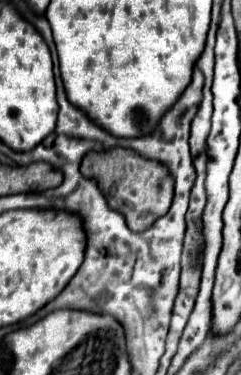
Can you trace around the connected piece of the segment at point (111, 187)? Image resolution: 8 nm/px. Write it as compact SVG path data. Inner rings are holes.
M111 147L107 151L89 151L81 163L81 173L99 181L99 187L105 193L109 207L125 215L131 231L145 231L149 225L153 225L157 217L165 215L171 207L175 181L167 165L141 157L133 149L129 149L129 155L127 149L121 147Z

